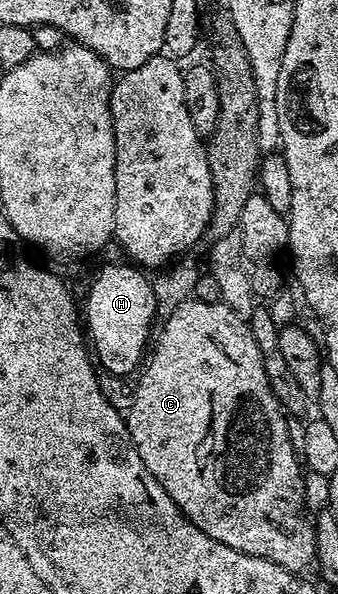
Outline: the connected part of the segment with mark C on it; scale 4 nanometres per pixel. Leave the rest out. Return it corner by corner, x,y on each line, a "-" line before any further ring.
194,296
181,302
171,312
171,316
160,323
161,335
152,343
151,352
143,369
140,371
141,379
135,382
133,392
133,403
127,411
127,425
129,435
139,452
139,460
159,480
163,492
171,496
173,503
182,510
211,540
219,540
219,544
227,544
227,548
235,548
235,552
243,552
247,556
259,556
259,560
271,560
271,564
279,564
279,568
302,572
314,565
317,557
315,548
315,532
313,531
313,522
305,508
303,500
303,484
305,483
305,474
299,463
299,456
292,450
291,440
287,436
287,424
285,423
286,411
281,409
281,403
271,392
271,384
267,380
267,372
263,368
263,356
259,352
259,344
255,344
255,336
251,336
251,328
246,319
240,318
231,308
227,308
225,303
220,300
214,302
204,302
200,296

